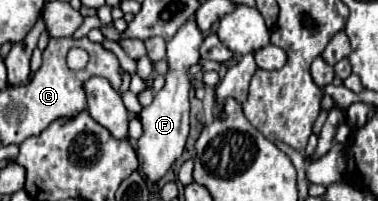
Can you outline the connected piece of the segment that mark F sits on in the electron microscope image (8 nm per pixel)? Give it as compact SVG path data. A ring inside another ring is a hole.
M190 19L186 25L178 29L178 33L168 41L166 45L166 59L168 59L168 73L164 87L156 93L150 107L142 109L142 127L144 133L138 139L138 157L142 159L142 175L154 183L158 183L166 171L172 167L172 163L182 155L184 143L188 139L188 95L190 95L190 77L188 69L198 63L198 47L202 43L204 35L196 27L196 21Z

